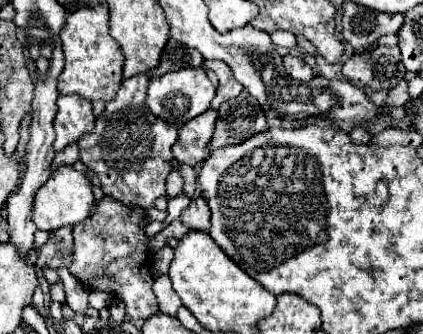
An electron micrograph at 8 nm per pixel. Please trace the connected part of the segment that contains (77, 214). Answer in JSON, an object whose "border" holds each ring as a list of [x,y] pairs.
{"border":[[[63,165],[37,189],[33,199],[33,223],[43,231],[53,231],[63,225],[77,225],[79,221],[89,217],[93,203],[95,197],[85,175],[69,165]]]}

